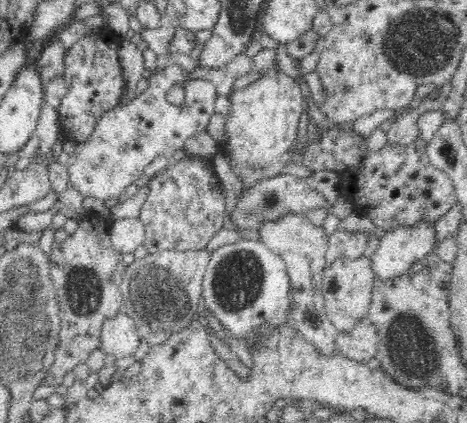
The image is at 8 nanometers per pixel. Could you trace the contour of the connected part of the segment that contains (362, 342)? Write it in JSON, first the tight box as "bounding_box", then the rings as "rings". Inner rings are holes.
{"bounding_box":[335,317,379,363],"rings":[[[363,317],[351,331],[338,332],[335,346],[347,358],[367,363],[373,357],[379,357],[378,352],[379,335],[375,325]]]}

